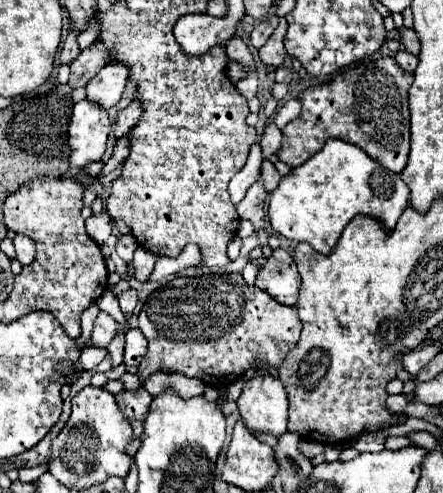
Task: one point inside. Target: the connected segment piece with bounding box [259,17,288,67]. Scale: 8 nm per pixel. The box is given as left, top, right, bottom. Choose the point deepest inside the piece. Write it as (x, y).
(273, 52)

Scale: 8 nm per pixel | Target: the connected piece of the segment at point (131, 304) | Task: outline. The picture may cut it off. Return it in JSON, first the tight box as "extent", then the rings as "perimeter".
{"extent":[117,289,137,319],"perimeter":[[[129,289],[129,291],[121,293],[117,299],[119,299],[119,307],[121,307],[125,319],[129,319],[131,313],[133,313],[133,309],[135,309],[135,305],[137,305],[137,291]]]}

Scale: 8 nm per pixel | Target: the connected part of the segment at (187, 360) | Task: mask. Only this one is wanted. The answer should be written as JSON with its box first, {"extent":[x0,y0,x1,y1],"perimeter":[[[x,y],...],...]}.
{"extent":[139,273,301,389],"perimeter":[[[209,273],[201,277],[177,277],[155,289],[139,313],[139,329],[149,341],[149,351],[139,365],[139,379],[145,381],[151,373],[167,369],[171,373],[201,379],[215,389],[225,389],[241,379],[247,369],[253,369],[257,361],[265,361],[269,367],[279,369],[287,353],[299,341],[301,319],[295,305],[281,305],[265,291],[245,285],[241,273]]]}

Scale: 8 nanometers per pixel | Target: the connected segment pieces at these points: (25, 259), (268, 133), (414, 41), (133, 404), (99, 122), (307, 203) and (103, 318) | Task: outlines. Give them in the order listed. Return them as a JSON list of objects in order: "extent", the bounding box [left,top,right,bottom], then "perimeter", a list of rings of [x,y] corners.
[{"extent":[13,235,35,265],"perimeter":[[[17,235],[13,239],[13,243],[15,243],[15,251],[17,251],[17,261],[21,265],[31,263],[33,257],[35,257],[35,245],[33,245],[33,241],[29,241],[25,235]]]},{"extent":[261,123,283,157],"perimeter":[[[271,123],[265,127],[263,135],[261,135],[261,149],[263,149],[263,157],[271,157],[273,153],[277,153],[281,149],[281,139],[283,133]]]},{"extent":[401,27,419,57],"perimeter":[[[401,27],[401,41],[403,41],[403,45],[405,45],[405,49],[409,53],[413,53],[415,57],[419,55],[419,39],[417,39],[417,35],[415,35],[413,29]]]},{"extent":[115,387,153,421],"perimeter":[[[139,387],[135,391],[121,391],[115,395],[115,399],[117,399],[121,413],[129,421],[145,421],[151,401],[153,401],[153,397],[147,393],[145,387]]]},{"extent":[69,101,111,171],"perimeter":[[[79,101],[73,107],[69,123],[69,167],[85,171],[87,165],[101,161],[111,131],[111,119],[97,105]]]},{"extent":[269,139,409,253],"perimeter":[[[329,139],[325,147],[303,165],[291,169],[277,189],[269,193],[271,227],[293,241],[309,241],[319,253],[329,253],[343,227],[357,215],[369,215],[393,229],[409,201],[409,187],[397,173],[381,167],[361,147],[343,139]]]},{"extent":[91,313,117,347],"perimeter":[[[99,313],[91,333],[91,343],[95,347],[107,347],[115,337],[115,331],[117,331],[117,323],[107,313]]]}]

